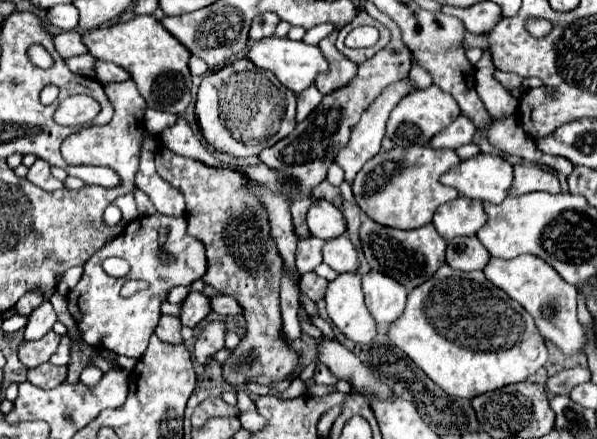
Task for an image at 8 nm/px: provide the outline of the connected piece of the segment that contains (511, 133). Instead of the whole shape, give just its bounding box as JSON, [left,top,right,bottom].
[487,117,573,177]

